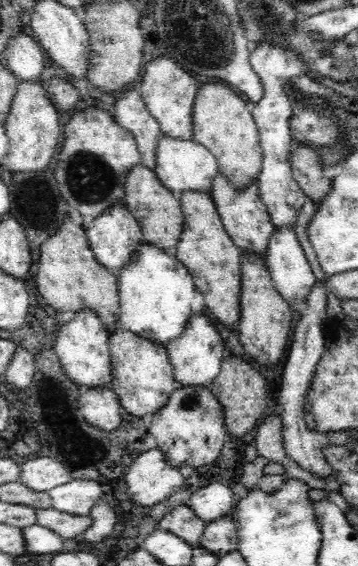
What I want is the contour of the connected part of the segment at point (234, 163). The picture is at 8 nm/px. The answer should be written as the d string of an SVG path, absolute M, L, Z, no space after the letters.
M211 80L203 82L196 91L192 106L192 138L202 143L215 155L219 172L235 187L245 187L261 174L263 151L260 147L260 134L252 115L251 106L228 85Z

